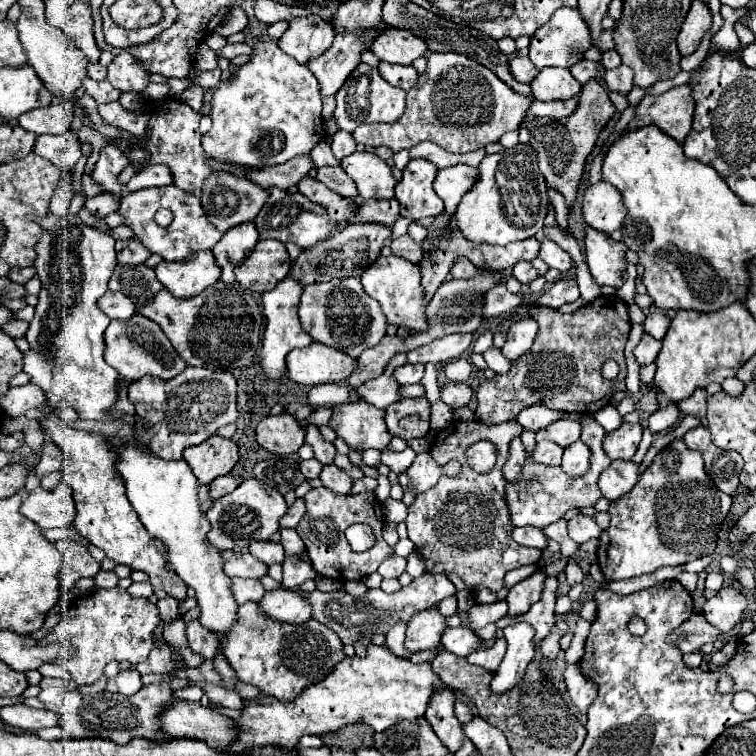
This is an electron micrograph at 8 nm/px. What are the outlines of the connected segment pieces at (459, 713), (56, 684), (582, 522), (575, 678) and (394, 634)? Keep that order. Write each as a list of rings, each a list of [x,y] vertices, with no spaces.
[[[456,701],[454,713],[456,713],[456,717],[458,717],[458,721],[460,721],[462,725],[466,725],[466,723],[470,723],[470,721],[474,719],[474,713],[472,713],[470,707],[468,707],[466,703],[462,703],[462,701]]]
[[[44,677],[42,681],[40,681],[40,695],[38,695],[38,699],[42,701],[42,703],[46,703],[46,705],[50,705],[58,695],[62,695],[64,693],[64,681],[62,679],[52,679],[52,677]]]
[[[576,515],[568,521],[568,535],[580,545],[586,543],[590,539],[598,539],[602,533],[602,529],[598,527],[598,523],[594,521],[594,517],[590,515]]]
[[[568,665],[566,671],[564,671],[564,683],[566,683],[566,691],[568,691],[568,697],[572,699],[574,707],[580,711],[580,713],[586,713],[590,703],[596,699],[596,687],[594,683],[590,683],[578,665]]]
[[[398,621],[398,623],[396,623],[396,625],[394,625],[386,634],[385,645],[391,651],[407,651],[404,647],[406,627],[406,623]]]

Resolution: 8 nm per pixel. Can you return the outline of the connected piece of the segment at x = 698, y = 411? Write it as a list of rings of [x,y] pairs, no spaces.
[[[698,389],[694,391],[688,399],[680,401],[678,403],[678,409],[684,413],[684,415],[694,415],[694,417],[704,417],[706,415],[706,391],[704,389]]]

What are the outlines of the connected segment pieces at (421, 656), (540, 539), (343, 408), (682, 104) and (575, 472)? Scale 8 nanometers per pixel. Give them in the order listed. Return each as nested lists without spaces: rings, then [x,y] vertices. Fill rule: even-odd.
[[[439,645],[438,647],[436,647],[436,649],[434,648],[428,651],[412,653],[410,656],[410,661],[412,661],[413,663],[431,663],[432,659],[434,659],[434,657],[438,654],[438,651],[440,651],[440,649],[444,649],[444,647]]]
[[[516,527],[512,531],[512,537],[524,547],[534,547],[534,549],[546,549],[548,547],[546,533],[542,529],[536,529],[536,527]]]
[[[362,399],[334,405],[328,425],[348,443],[350,449],[360,453],[366,449],[382,451],[392,439],[384,425],[384,411]]]
[[[686,83],[680,87],[672,87],[670,91],[658,97],[644,95],[644,99],[636,107],[636,115],[630,121],[628,129],[638,129],[642,125],[654,123],[676,141],[682,141],[690,133],[692,115],[694,115],[692,87],[690,83]]]
[[[582,441],[572,443],[570,447],[564,449],[562,457],[562,471],[570,477],[582,477],[590,469],[590,447],[584,445]]]

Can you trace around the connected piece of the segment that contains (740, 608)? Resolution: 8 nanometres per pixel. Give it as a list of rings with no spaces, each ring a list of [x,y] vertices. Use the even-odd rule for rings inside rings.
[[[728,585],[728,587],[722,587],[716,597],[706,601],[704,617],[720,633],[728,633],[740,623],[744,609],[746,609],[744,593],[732,585]]]

